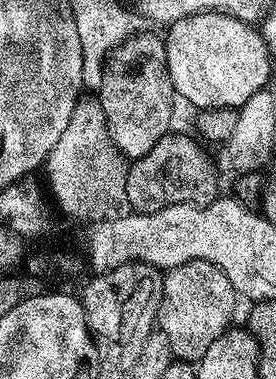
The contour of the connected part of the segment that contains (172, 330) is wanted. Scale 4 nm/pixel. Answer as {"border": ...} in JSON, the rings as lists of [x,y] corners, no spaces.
{"border":[[[194,260],[166,269],[161,280],[157,328],[169,340],[172,357],[175,360],[198,362],[205,350],[209,350],[209,346],[213,346],[213,342],[217,342],[217,338],[221,338],[221,334],[232,327],[235,300],[237,293],[229,278],[225,278],[225,274],[221,274],[221,270],[209,262]]]}

